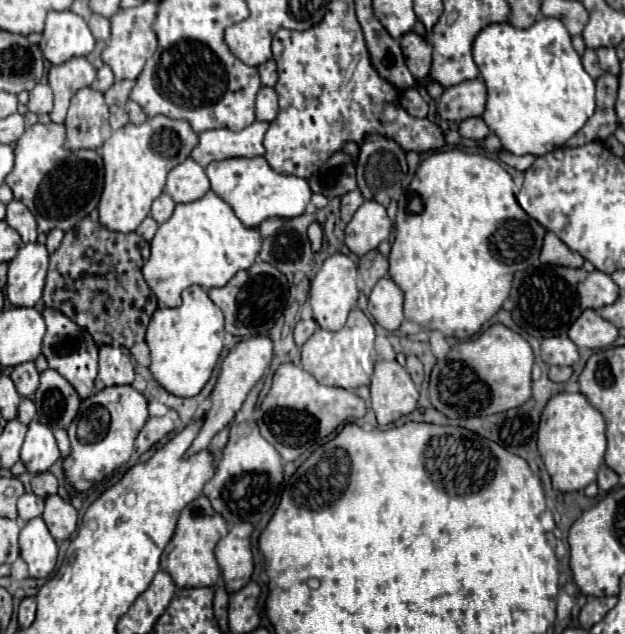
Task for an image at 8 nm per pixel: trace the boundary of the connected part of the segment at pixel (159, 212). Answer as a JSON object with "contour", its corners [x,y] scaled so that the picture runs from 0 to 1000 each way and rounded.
{"contour":[[[258,304],[258,308],[245,317],[238,339],[242,339],[251,352],[264,352],[264,349],[277,339],[277,330],[280,330],[277,314],[274,314],[267,304]]]}

